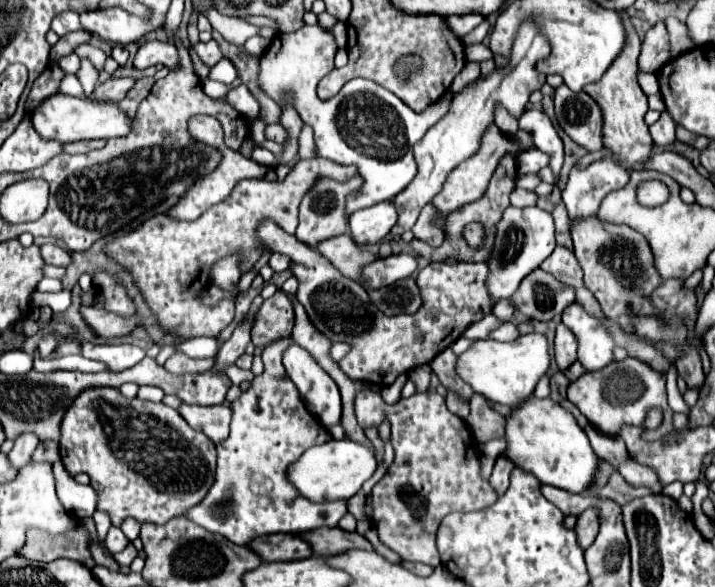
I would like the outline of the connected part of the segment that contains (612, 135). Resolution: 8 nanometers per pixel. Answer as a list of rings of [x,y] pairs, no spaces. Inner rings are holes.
[[[619,11],[621,21],[625,23],[625,47],[617,55],[617,59],[611,63],[611,67],[605,71],[605,75],[597,83],[589,83],[583,89],[597,99],[603,119],[605,119],[605,131],[603,131],[603,143],[609,151],[613,151],[619,159],[619,163],[631,171],[631,165],[647,159],[651,155],[651,135],[643,121],[643,115],[647,113],[647,95],[641,91],[637,83],[637,57],[641,53],[641,39],[637,31],[633,29],[633,23],[627,15],[627,11]]]

